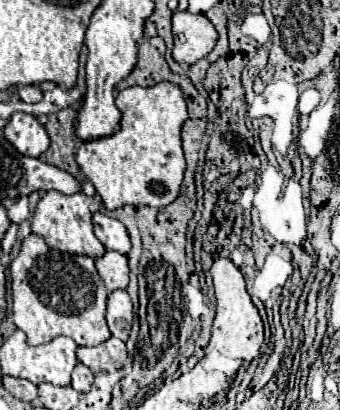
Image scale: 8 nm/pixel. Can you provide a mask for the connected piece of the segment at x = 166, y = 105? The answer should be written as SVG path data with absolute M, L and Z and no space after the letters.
M169 80L149 88L131 86L117 94L117 108L123 114L121 130L109 138L81 142L75 156L79 168L93 182L107 210L125 204L155 208L171 204L181 194L185 174L181 126L187 120L187 102L183 90Z

